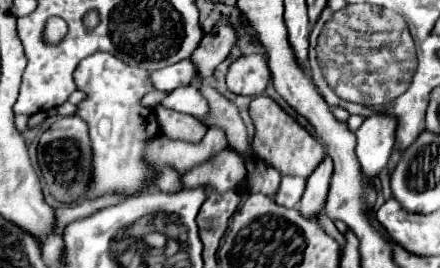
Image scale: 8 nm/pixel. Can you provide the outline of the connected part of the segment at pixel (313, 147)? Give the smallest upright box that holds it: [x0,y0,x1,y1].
[249,95,325,179]

